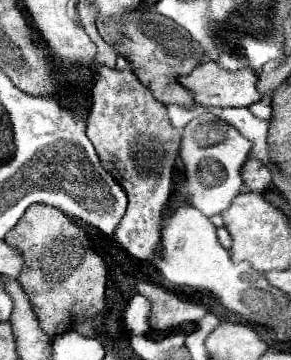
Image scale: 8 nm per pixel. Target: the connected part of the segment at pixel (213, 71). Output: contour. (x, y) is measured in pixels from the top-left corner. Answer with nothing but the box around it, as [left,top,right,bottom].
[178,62,262,106]

